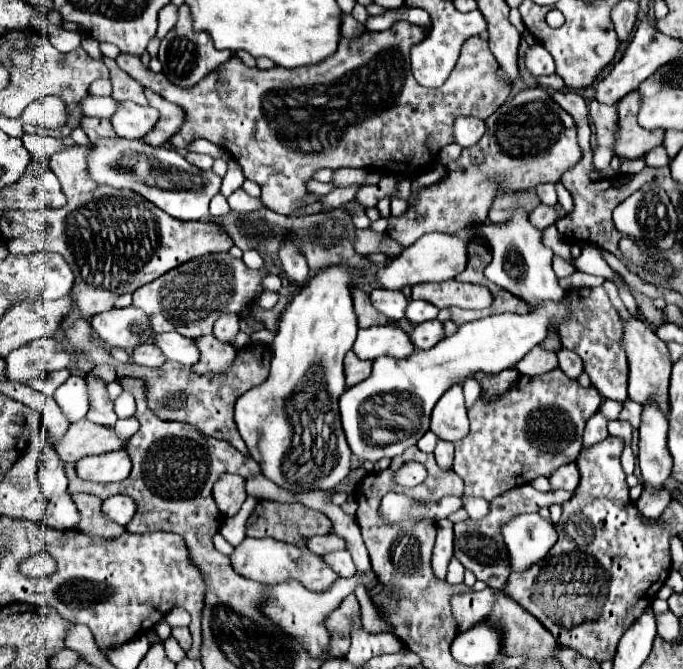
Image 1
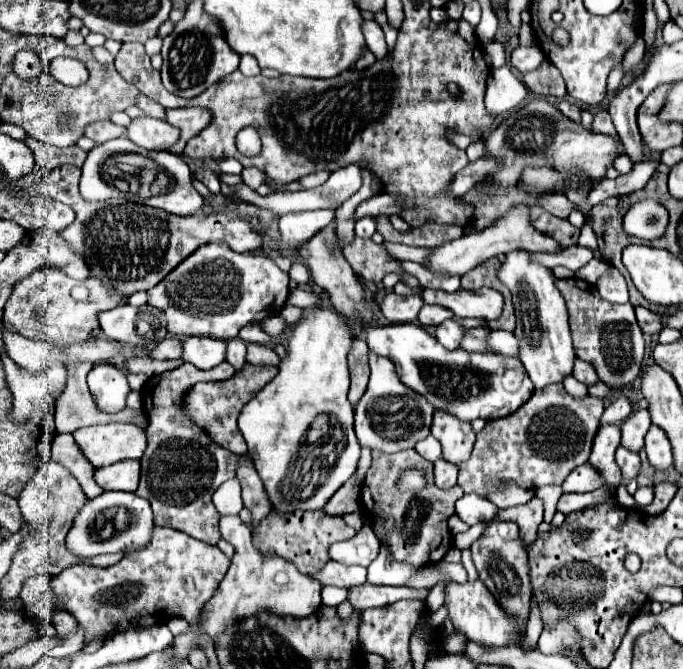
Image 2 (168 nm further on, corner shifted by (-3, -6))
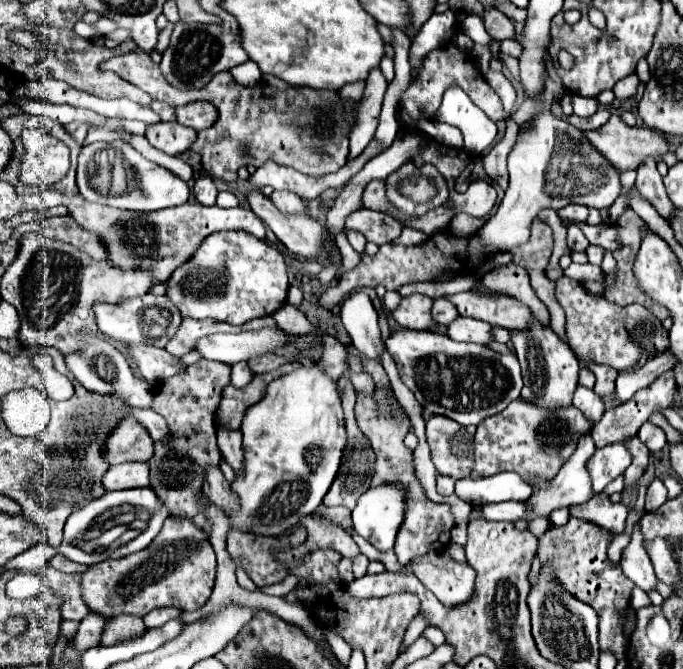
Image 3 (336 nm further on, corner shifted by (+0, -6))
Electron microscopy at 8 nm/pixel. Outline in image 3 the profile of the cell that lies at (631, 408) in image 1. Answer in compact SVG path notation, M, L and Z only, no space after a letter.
M624 442L598 448L596 454L588 460L594 492L600 494L612 480L616 480L630 466L630 462L632 462L632 456L624 448Z

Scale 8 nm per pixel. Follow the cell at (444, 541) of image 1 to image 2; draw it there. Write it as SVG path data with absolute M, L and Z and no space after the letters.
M439 582L439 584L435 584L435 586L429 590L429 596L427 596L425 604L427 604L427 608L429 608L431 612L435 612L443 602L445 602L445 584Z

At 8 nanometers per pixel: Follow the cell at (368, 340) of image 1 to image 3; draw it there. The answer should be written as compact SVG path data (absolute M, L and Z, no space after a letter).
M398 330L390 334L386 348L396 360L402 382L432 416L442 414L462 426L476 426L484 418L500 414L512 400L520 398L522 376L514 354L498 354L488 346L454 342L444 334L426 330Z

